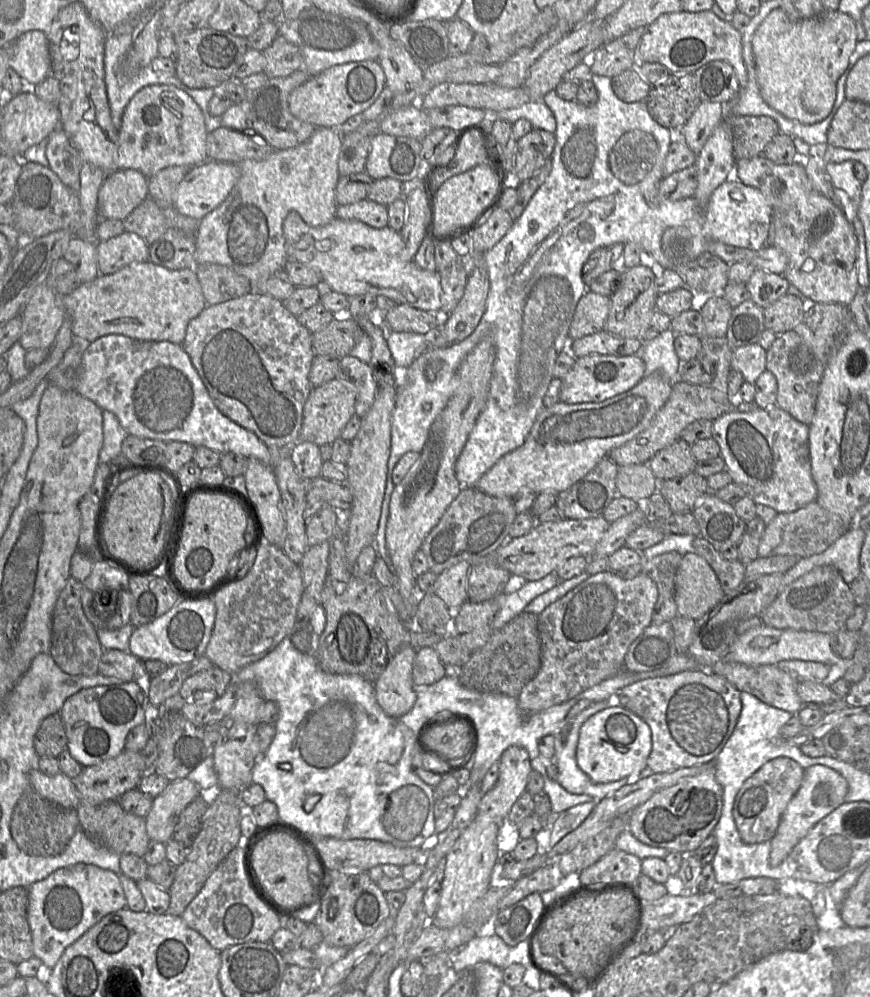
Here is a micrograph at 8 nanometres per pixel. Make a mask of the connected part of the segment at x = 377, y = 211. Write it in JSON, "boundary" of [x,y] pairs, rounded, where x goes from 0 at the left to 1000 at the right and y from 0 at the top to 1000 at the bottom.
{"boundary":[[[423,200],[389,207],[386,218],[393,221],[411,221],[430,229],[446,227],[445,207]]]}

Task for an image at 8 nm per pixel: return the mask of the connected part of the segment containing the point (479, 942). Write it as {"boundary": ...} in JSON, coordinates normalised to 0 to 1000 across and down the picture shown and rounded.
{"boundary":[[[571,937],[561,940],[545,940],[522,956],[518,970],[526,978],[551,965],[562,965],[579,973],[584,970],[585,952],[586,950]]]}

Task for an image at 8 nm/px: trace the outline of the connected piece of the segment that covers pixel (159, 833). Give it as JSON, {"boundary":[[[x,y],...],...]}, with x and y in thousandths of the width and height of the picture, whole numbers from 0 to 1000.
{"boundary":[[[214,779],[194,784],[191,790],[175,801],[174,810],[166,819],[171,842],[192,846],[198,841],[208,814],[230,796],[230,790]]]}

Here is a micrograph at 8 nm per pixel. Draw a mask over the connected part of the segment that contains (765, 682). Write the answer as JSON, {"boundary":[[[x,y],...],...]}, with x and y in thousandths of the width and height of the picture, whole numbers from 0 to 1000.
{"boundary":[[[829,662],[817,669],[817,675],[833,680],[848,693],[859,694],[890,710],[915,717],[923,709],[915,693],[917,681],[892,667],[860,668],[837,662]]]}

